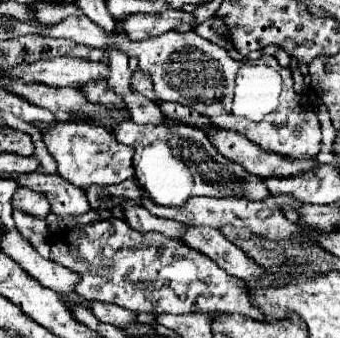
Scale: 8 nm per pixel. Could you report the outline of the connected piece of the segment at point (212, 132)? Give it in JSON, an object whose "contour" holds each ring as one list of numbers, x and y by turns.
{"contour":[[211,125,205,133,209,135,211,143,223,157,231,159,233,163,243,165,243,169,247,169,251,175,261,177,261,179,269,179,275,175,291,177,301,171,313,169,317,163,317,159,293,161,293,159,287,159,285,155,273,155,271,151,259,149,255,143,251,143,247,137,239,135,237,131,227,131,223,127]]}

